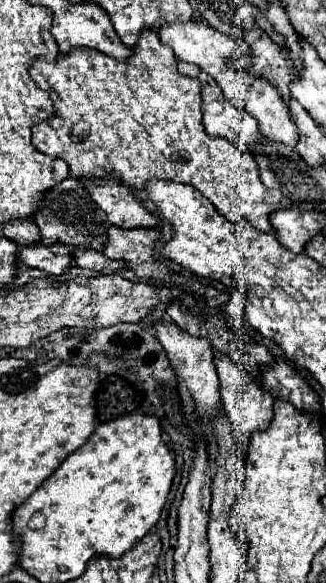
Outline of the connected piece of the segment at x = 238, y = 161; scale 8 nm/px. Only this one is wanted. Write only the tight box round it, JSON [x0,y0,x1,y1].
[29,28,291,232]

